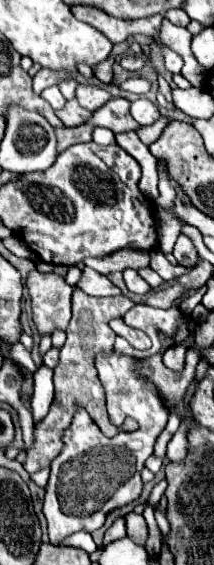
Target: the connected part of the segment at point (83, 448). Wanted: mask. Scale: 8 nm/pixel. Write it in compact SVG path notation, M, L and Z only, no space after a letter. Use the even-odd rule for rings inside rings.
M103 351L95 357L99 381L109 397L111 423L121 427L127 417L133 417L139 423L139 429L135 433L117 433L113 439L109 439L101 433L85 409L77 409L71 425L63 433L63 449L51 463L51 477L45 485L43 515L47 519L47 531L53 545L77 531L93 533L95 529L103 527L111 511L129 505L141 495L143 463L153 455L155 439L165 429L169 415L161 397L135 375L133 363L133 359L115 351ZM105 447L117 451L103 451Z

